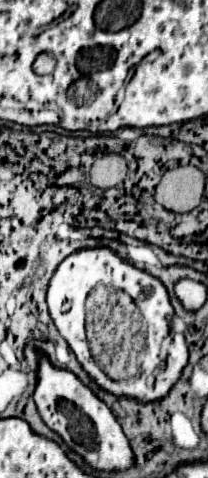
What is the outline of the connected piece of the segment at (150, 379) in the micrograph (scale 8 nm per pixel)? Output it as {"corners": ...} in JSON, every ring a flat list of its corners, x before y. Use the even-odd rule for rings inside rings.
{"corners":[[84,248,84,250,70,254,54,272,50,286,48,286,46,302,48,302,50,316,60,332,60,336,68,342,76,360,84,368,84,372,90,378,94,378,94,382,102,390,106,390,118,398,120,396,134,398,136,402,160,402,164,396,170,394,172,386,180,380,182,370,188,364,188,344,184,340,182,330,174,328,174,322,172,322,174,308,170,304,166,288,152,274,120,260,110,248],[96,286,108,286,114,290,122,290,124,294,128,294,132,298,132,302,138,306,138,310,144,318,146,352,142,358,138,358,140,362,134,362,134,364,138,364,138,374,140,374,140,376,134,374,136,378,112,380,104,370,98,368,98,364,92,358,92,352,90,352,90,346,86,340,86,330,84,330,84,314,86,314,84,302]]}

